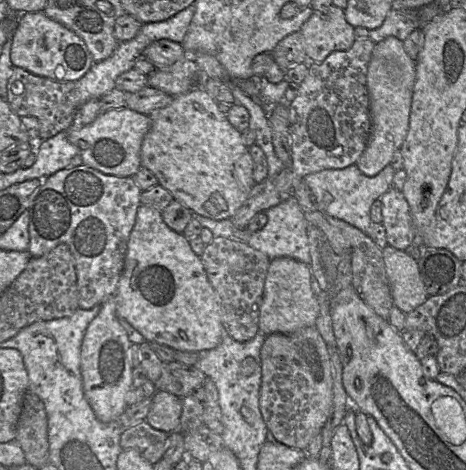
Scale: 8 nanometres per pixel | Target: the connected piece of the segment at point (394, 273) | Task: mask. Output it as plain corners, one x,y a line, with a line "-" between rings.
390,245
382,250
393,305
407,314
429,297
420,276
418,261
409,250
399,250

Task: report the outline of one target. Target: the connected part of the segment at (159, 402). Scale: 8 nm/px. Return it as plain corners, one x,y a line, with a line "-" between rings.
156,391
151,397
150,410
145,418
154,429
170,434
180,426
182,398
166,391

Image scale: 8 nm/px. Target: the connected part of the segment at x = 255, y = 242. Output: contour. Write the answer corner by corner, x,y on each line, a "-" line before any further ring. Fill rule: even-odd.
291,196
278,205
269,208
265,213
268,219
267,223
261,230
256,232
251,232
247,228
237,229
230,219
217,221
195,213
192,213
192,216
202,227
210,230
214,237
224,237
245,242
267,255
271,260
279,257
290,257
310,266
311,255
307,234
308,224
297,199

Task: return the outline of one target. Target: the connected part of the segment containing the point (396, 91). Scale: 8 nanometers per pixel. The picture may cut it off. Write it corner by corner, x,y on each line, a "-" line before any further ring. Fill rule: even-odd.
389,36
375,43
367,72
371,132
367,146
355,164
364,175
373,177
382,171
406,139
415,80
416,64
405,52
403,41

